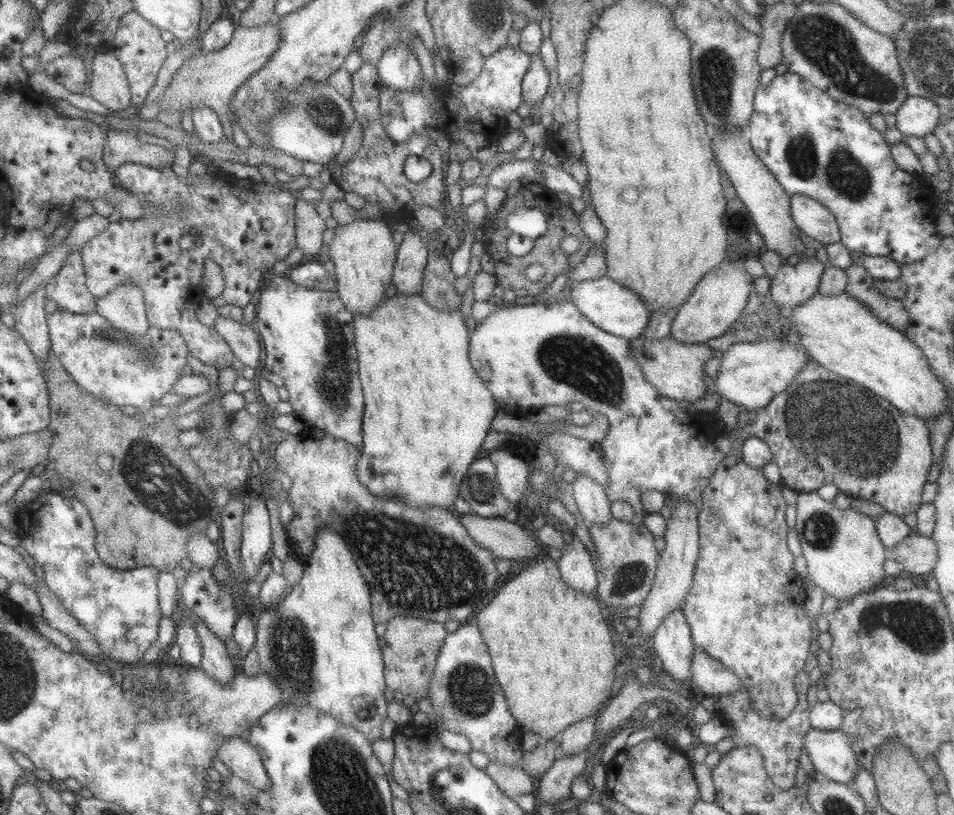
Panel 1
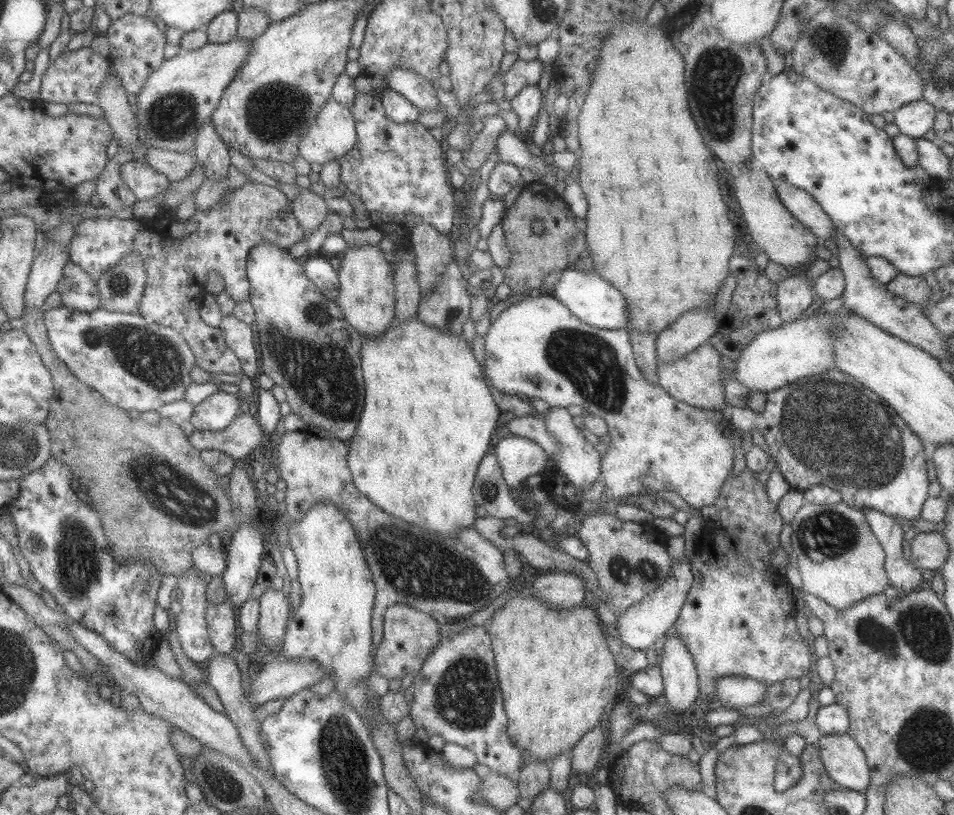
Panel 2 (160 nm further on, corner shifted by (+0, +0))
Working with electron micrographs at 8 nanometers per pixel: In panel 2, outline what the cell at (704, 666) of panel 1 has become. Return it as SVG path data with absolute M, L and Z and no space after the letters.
M732 675L719 677L715 681L713 692L719 706L736 709L741 706L757 705L765 697L767 688L763 682L757 682L753 678Z

